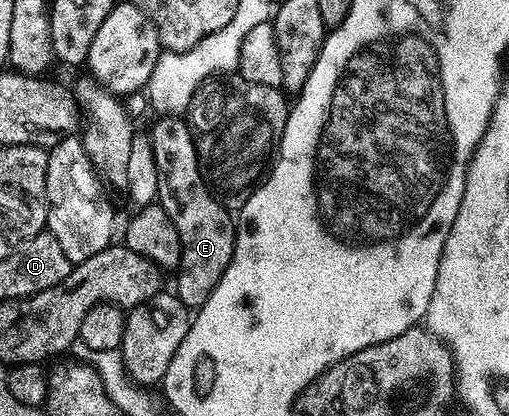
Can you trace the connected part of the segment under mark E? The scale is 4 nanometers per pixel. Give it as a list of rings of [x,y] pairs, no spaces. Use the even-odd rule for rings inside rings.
[[[161,115],[155,119],[157,120],[154,121],[153,128],[147,131],[147,140],[150,150],[153,151],[157,170],[156,202],[167,213],[167,217],[171,217],[181,242],[181,266],[175,271],[175,276],[177,275],[175,294],[179,301],[183,301],[185,307],[196,309],[204,305],[207,297],[211,297],[215,285],[219,285],[227,265],[233,260],[233,250],[237,240],[235,219],[201,179],[201,170],[197,164],[197,150],[193,144],[193,133],[189,130],[188,122],[176,115]]]

